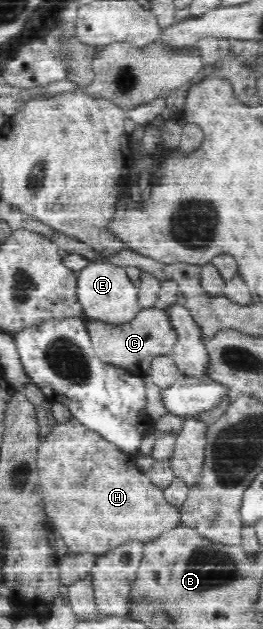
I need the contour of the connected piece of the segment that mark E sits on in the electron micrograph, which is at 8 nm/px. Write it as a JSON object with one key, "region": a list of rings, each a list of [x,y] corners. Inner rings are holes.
{"region":[[[90,262],[84,270],[79,272],[77,296],[83,304],[83,316],[91,320],[101,320],[122,324],[137,317],[142,309],[139,301],[138,287],[129,279],[124,267],[111,263]]]}

